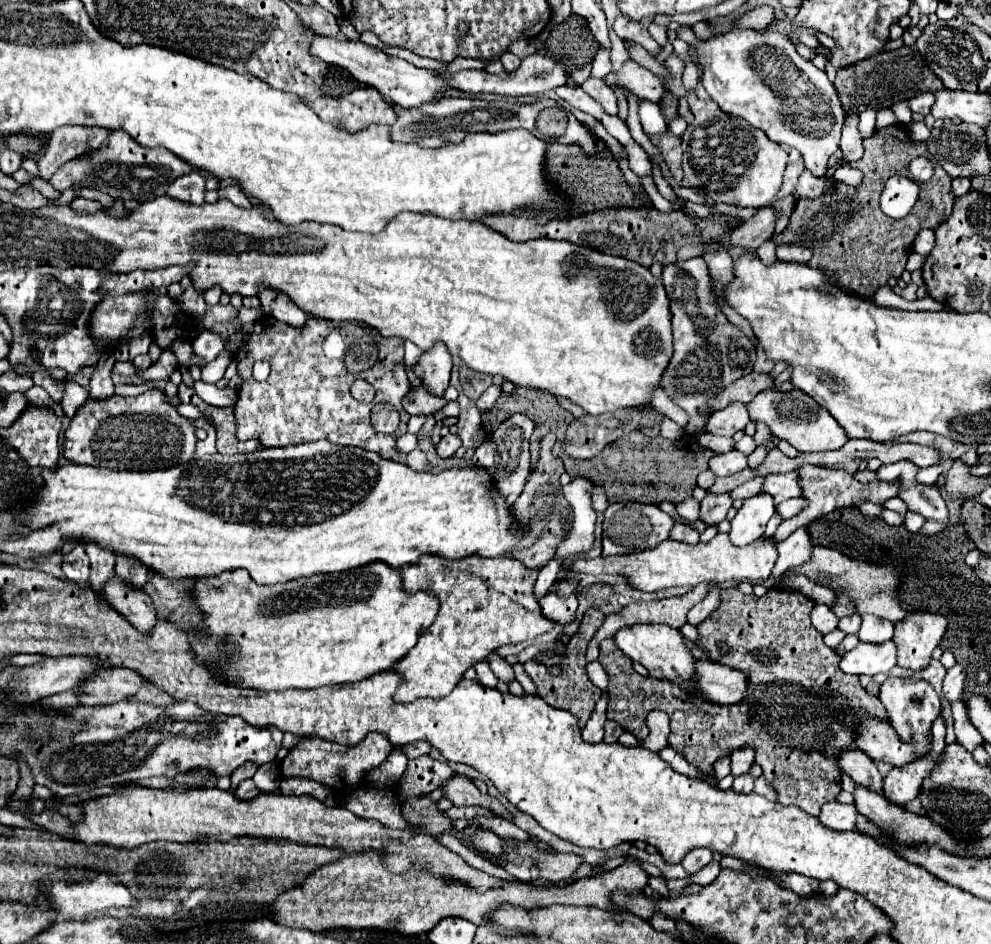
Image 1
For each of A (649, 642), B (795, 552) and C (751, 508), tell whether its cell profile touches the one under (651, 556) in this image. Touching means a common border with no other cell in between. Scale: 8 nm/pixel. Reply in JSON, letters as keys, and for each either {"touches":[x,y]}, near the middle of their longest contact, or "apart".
{"A":"apart","B":{"touches":[776,559]},"C":{"touches":[744,545]}}

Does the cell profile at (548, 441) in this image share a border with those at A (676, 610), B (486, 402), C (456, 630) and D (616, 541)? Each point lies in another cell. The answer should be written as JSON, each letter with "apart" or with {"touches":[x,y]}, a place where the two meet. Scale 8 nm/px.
{"A":"apart","B":"apart","C":{"touches":[522,562]},"D":"apart"}

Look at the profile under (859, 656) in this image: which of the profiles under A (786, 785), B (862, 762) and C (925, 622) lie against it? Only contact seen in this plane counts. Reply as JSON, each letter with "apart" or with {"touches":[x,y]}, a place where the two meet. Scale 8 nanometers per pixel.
{"A":{"touches":[842,670]},"B":"apart","C":{"touches":[896,650]}}

